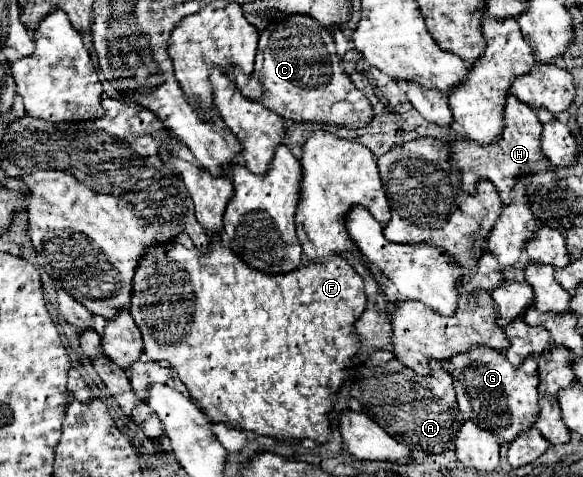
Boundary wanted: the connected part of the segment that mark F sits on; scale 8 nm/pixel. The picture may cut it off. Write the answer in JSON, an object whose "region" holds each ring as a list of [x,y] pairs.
{"region":[[[181,233],[173,241],[165,245],[157,245],[149,249],[149,253],[141,259],[135,279],[133,279],[133,299],[131,299],[131,315],[137,323],[137,327],[143,333],[143,347],[145,357],[151,361],[167,361],[169,367],[177,371],[177,377],[185,383],[189,389],[189,395],[199,403],[203,413],[219,423],[225,423],[227,427],[253,431],[257,435],[273,437],[273,439],[313,439],[315,443],[327,443],[331,439],[331,427],[329,427],[329,413],[335,405],[335,395],[339,393],[339,387],[345,381],[345,369],[351,365],[351,359],[359,353],[359,337],[355,333],[355,321],[365,311],[365,289],[361,275],[341,257],[327,255],[325,259],[317,263],[303,265],[287,275],[267,275],[261,271],[251,269],[245,265],[235,253],[231,253],[217,237],[211,237],[209,253],[201,253],[193,241]]]}

